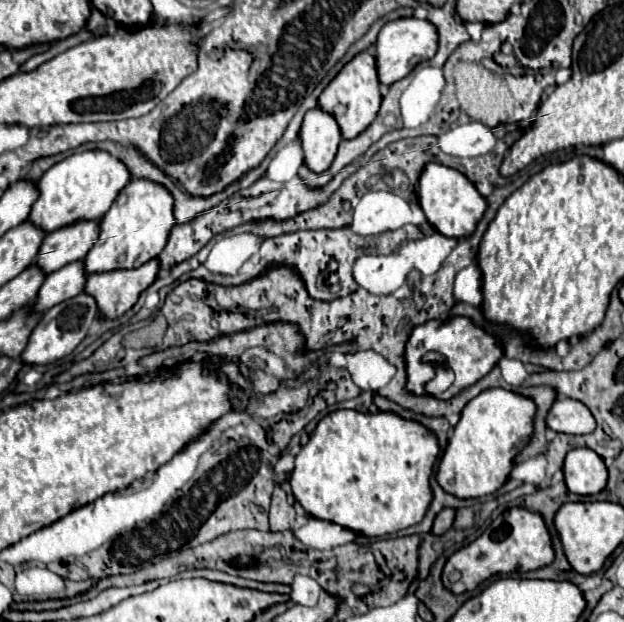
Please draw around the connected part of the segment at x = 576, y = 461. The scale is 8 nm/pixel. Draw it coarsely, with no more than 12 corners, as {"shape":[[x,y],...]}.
{"shape":[[591,448],[565,456],[565,482],[575,494],[607,486],[607,468]]}

